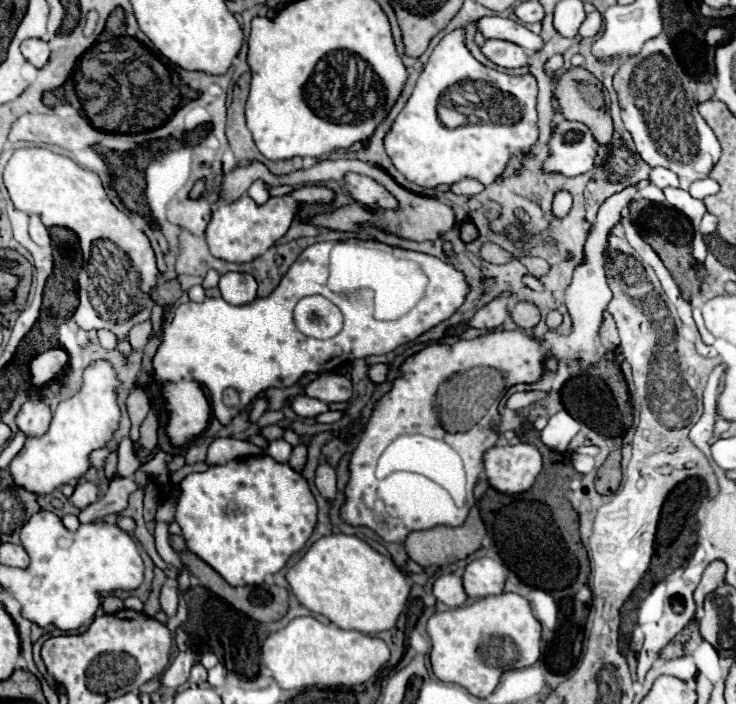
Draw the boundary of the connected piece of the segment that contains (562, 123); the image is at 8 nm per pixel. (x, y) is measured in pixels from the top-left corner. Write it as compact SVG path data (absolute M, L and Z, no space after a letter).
M559 120L547 146L549 156L543 164L543 172L563 174L567 178L589 172L599 148L589 128L573 120Z

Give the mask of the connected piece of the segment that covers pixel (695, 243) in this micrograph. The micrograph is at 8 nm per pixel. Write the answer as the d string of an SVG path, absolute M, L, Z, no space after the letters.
M694 235L692 241L692 252L693 256L698 262L703 263L705 261L708 254L708 249L701 235Z

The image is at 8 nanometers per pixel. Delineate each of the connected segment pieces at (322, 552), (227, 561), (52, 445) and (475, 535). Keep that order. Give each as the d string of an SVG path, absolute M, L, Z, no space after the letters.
M329 534L311 544L311 548L303 554L303 558L289 568L285 574L293 594L297 600L311 612L327 616L335 626L343 630L357 630L363 634L379 634L385 630L395 628L397 618L405 610L409 598L409 582L395 566L391 558L375 552L365 540L347 534Z
M269 456L239 458L223 466L211 466L201 474L189 474L179 484L179 490L181 494L175 522L179 522L183 530L187 548L205 560L211 568L215 568L231 586L261 584L267 574L279 572L287 564L289 556L305 546L317 522L317 502L309 490L307 480L289 464L269 460Z
M95 360L89 364L83 372L83 384L75 396L69 400L59 402L53 420L49 424L49 430L43 436L29 436L21 452L15 456L15 462L11 462L11 474L21 488L29 488L29 492L37 494L51 494L55 488L69 484L71 480L79 480L89 468L89 454L95 450L95 444L103 444L101 436L115 436L119 430L119 420L121 420L121 408L117 402L117 388L121 386L121 380L117 376L117 370L109 360Z
M473 506L465 524L451 528L451 526L435 526L431 530L421 530L421 532L411 532L405 540L405 552L409 554L409 558L413 562L417 562L419 566L427 568L427 566L443 566L443 564L451 564L457 560L467 558L469 554L473 554L475 550L481 548L481 540L485 534L485 526L479 514L479 508Z

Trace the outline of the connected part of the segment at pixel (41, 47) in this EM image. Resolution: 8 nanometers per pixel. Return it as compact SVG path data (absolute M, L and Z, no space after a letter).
M25 40L23 44L21 44L21 52L23 52L23 56L35 66L35 68L43 68L45 64L47 64L47 60L49 60L49 54L51 54L51 50L49 50L49 44L47 42L43 42L43 40Z

